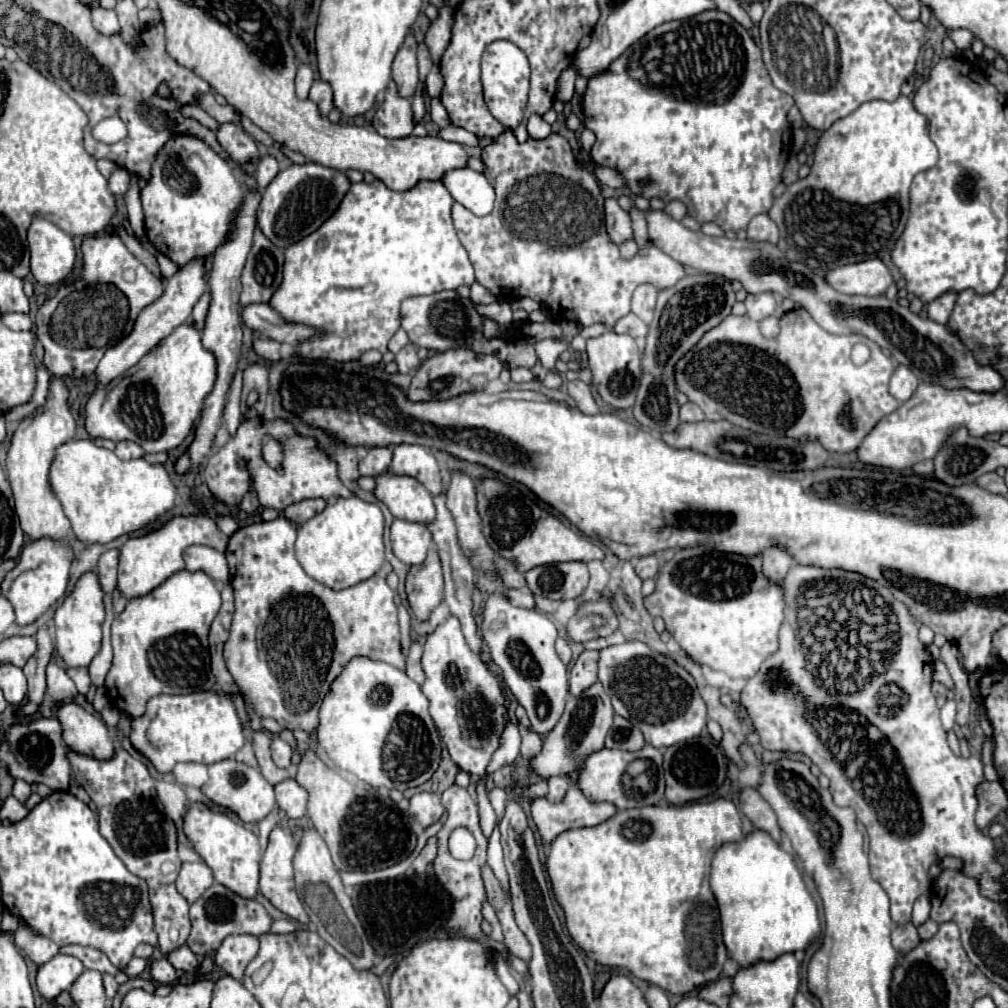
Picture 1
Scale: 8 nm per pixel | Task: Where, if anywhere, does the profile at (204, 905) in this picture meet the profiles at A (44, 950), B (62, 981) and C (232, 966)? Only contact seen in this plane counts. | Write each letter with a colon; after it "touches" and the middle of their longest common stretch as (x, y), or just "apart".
A: apart
B: apart
C: touches (233, 934)

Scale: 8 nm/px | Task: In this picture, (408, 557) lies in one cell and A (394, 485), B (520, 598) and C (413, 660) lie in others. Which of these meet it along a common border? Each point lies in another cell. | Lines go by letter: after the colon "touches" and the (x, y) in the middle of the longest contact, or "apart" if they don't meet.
A: touches (409, 520)
B: apart
C: apart

